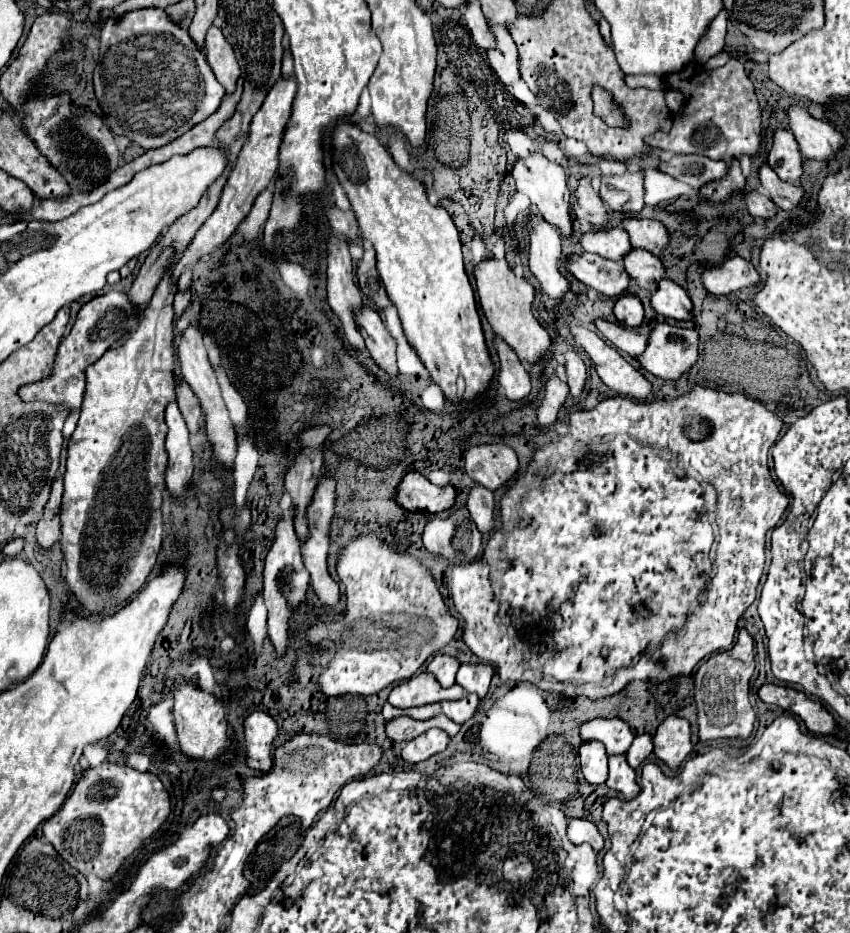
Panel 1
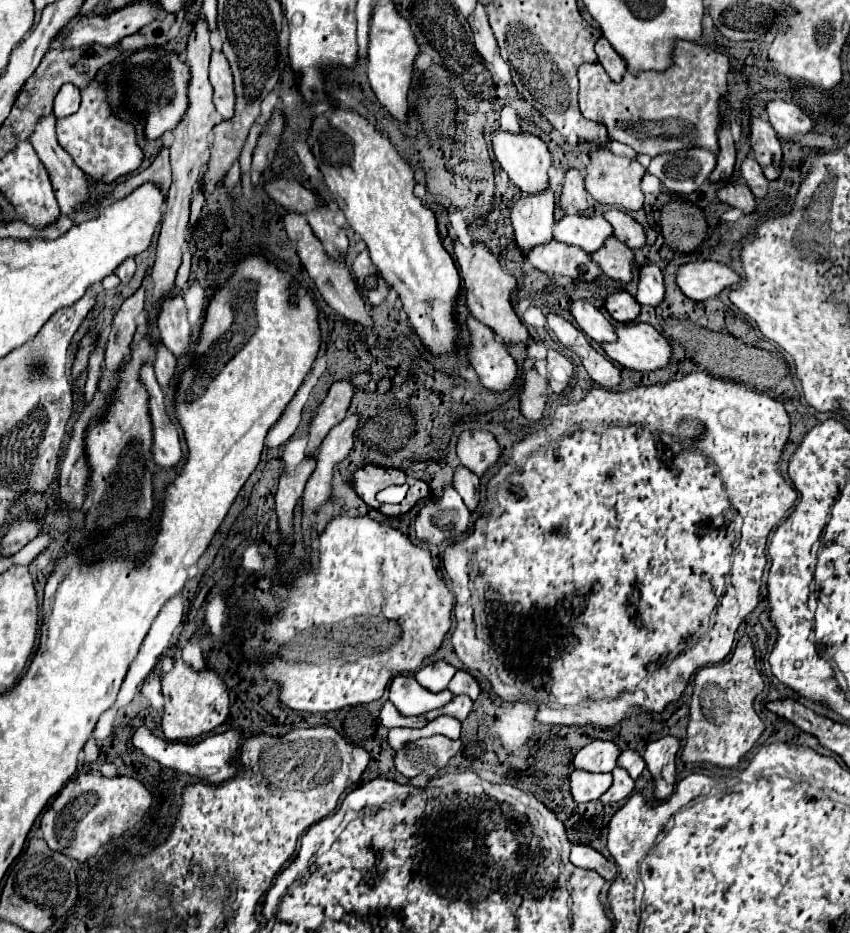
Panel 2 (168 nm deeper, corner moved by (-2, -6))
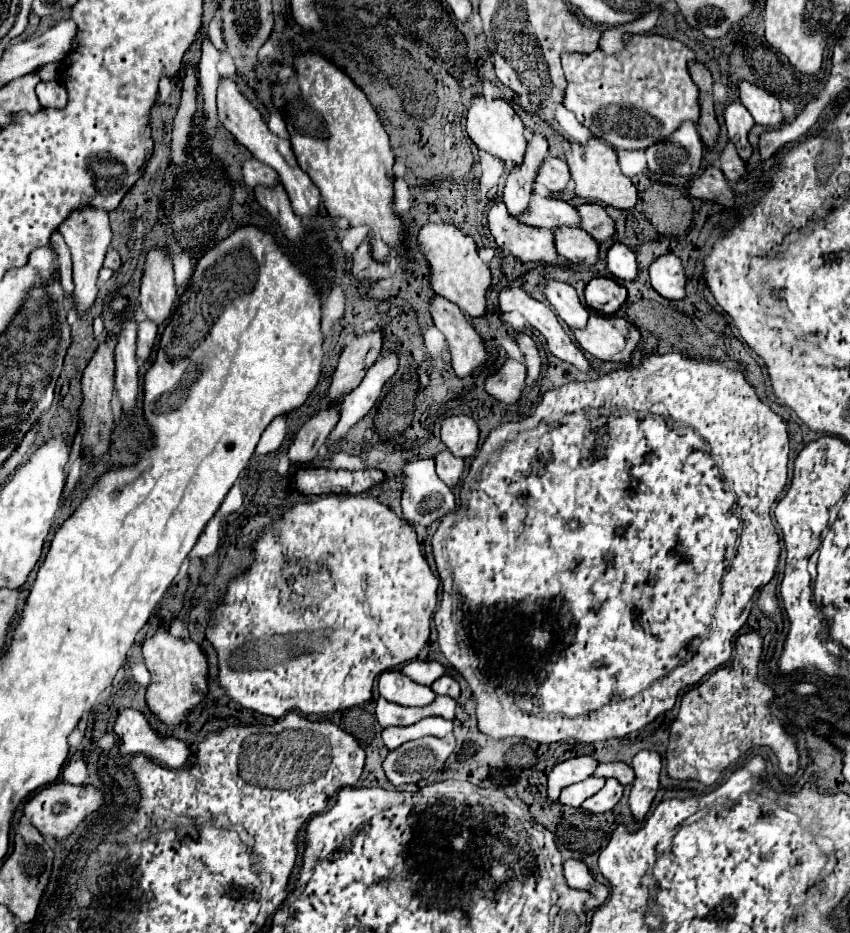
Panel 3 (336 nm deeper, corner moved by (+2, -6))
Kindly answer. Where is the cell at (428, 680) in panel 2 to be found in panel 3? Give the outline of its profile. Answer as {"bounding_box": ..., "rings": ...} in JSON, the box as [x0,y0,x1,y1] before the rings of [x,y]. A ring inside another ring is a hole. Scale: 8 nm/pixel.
{"bounding_box":[402,660,446,686],"rings":[[[412,660],[402,668],[402,672],[406,672],[406,676],[410,676],[418,684],[432,686],[440,676],[444,676],[446,670],[436,660]]]}

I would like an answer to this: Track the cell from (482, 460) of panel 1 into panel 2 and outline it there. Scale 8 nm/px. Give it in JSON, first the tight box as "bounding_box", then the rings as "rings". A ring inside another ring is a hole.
{"bounding_box":[456,430,500,476],"rings":[[[464,430],[458,436],[456,452],[460,462],[478,476],[482,476],[490,466],[494,466],[500,456],[498,442],[494,440],[492,432],[486,430]]]}

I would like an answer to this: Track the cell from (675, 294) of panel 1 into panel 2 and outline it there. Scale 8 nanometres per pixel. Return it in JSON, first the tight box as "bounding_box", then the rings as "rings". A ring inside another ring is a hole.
{"bounding_box":[634,264,664,306],"rings":[[[644,264],[638,268],[638,290],[634,296],[640,304],[658,306],[664,300],[662,272],[656,264]]]}

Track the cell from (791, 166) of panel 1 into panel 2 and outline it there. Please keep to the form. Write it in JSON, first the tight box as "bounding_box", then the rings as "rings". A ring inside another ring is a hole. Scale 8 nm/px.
{"bounding_box":[750,118,782,180],"rings":[[[750,118],[750,150],[760,164],[764,176],[768,180],[776,180],[780,176],[782,164],[782,150],[776,138],[774,128],[764,118]]]}

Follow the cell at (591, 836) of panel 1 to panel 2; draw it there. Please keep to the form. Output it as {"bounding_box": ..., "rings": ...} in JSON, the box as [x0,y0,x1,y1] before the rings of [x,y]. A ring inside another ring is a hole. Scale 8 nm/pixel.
{"bounding_box":[570,844,616,880],"rings":[[[574,844],[572,852],[570,852],[570,862],[576,868],[600,872],[600,876],[604,876],[604,880],[612,880],[614,874],[616,874],[616,866],[610,860],[606,860],[600,852],[596,852],[594,848],[590,848],[590,846],[582,846],[582,844],[578,846],[578,844]]]}

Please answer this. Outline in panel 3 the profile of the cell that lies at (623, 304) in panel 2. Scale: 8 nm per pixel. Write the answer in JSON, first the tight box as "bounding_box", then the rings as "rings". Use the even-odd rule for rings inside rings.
{"bounding_box":[584,278,626,316],"rings":[[[594,278],[584,290],[586,304],[598,314],[612,316],[626,302],[626,288],[610,278]]]}

